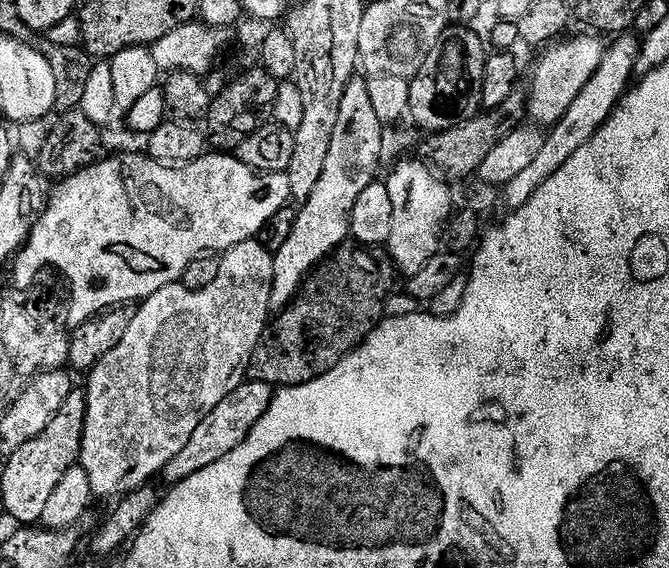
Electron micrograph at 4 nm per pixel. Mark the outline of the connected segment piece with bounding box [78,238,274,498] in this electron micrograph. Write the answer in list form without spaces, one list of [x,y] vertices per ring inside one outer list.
[[[253,238],[234,245],[227,252],[220,256],[220,269],[218,270],[218,278],[214,278],[214,282],[210,282],[210,286],[202,286],[202,290],[190,290],[185,288],[183,283],[177,282],[166,286],[162,290],[158,290],[149,300],[143,301],[133,311],[132,321],[130,322],[130,330],[126,330],[122,341],[118,342],[118,346],[114,346],[114,350],[110,350],[110,354],[106,354],[106,358],[102,358],[87,373],[88,388],[86,387],[86,395],[88,397],[88,405],[86,406],[86,422],[84,423],[84,437],[82,438],[82,446],[80,447],[79,467],[86,470],[86,474],[90,478],[90,486],[92,487],[93,497],[112,496],[111,498],[119,498],[126,492],[133,492],[135,488],[145,487],[149,483],[151,476],[158,476],[168,462],[184,446],[190,441],[190,436],[197,429],[198,424],[202,422],[207,415],[225,400],[229,394],[234,392],[235,388],[244,383],[248,376],[248,367],[252,361],[254,350],[258,346],[258,342],[262,338],[265,328],[270,323],[270,315],[273,311],[272,307],[272,287],[274,286],[274,256],[269,252],[259,239]]]

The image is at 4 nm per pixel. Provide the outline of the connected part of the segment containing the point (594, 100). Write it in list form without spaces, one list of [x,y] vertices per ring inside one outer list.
[[[630,32],[621,33],[615,40],[613,45],[610,44],[604,52],[603,60],[598,66],[598,70],[594,72],[593,78],[587,82],[586,86],[582,88],[582,93],[578,94],[578,97],[571,103],[570,110],[563,115],[562,119],[558,123],[554,124],[546,135],[544,145],[541,151],[538,153],[534,160],[534,175],[548,181],[554,176],[574,156],[575,151],[580,150],[582,146],[586,144],[597,133],[597,131],[603,126],[609,117],[612,116],[612,112],[616,109],[617,105],[627,95],[629,88],[634,80],[636,60],[640,52],[639,39]]]

